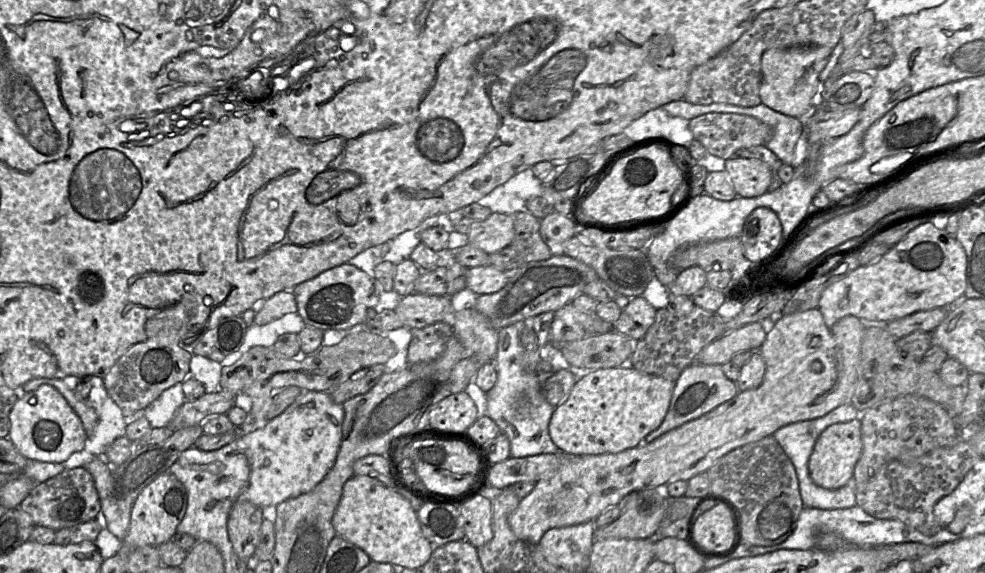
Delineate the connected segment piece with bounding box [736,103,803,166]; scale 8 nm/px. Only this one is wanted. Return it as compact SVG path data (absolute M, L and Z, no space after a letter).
M763 103L757 106L743 108L745 109L742 109L742 112L736 112L736 114L755 117L756 119L773 128L774 135L768 141L766 147L770 149L775 155L777 155L783 164L792 166L795 159L796 144L803 135L803 120L776 112Z

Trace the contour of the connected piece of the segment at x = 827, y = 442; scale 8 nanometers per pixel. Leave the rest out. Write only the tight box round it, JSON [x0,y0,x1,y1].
[808,421,862,489]

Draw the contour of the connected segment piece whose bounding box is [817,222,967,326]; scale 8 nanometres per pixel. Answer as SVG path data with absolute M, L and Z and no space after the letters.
M931 222L919 225L877 262L860 266L827 287L819 300L827 326L853 315L866 324L886 324L918 311L950 308L966 290L967 256L955 235L937 229Z

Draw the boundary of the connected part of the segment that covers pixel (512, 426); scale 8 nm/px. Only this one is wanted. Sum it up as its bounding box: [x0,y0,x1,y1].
[485,324,559,458]

